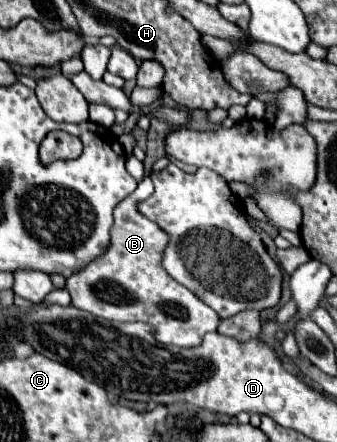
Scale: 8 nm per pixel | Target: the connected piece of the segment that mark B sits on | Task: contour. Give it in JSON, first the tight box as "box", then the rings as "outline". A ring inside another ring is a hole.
{"box":[65,177,221,347],"outline":[[[145,177],[137,185],[137,189],[115,207],[115,213],[113,213],[115,225],[111,229],[111,245],[107,247],[105,253],[101,253],[97,259],[93,259],[83,271],[71,275],[67,279],[65,287],[71,293],[73,305],[81,311],[87,311],[95,317],[103,317],[103,319],[111,319],[111,321],[141,321],[141,323],[147,323],[147,325],[153,327],[155,339],[163,345],[199,347],[203,343],[205,333],[217,331],[217,325],[219,325],[221,319],[209,305],[205,305],[197,295],[193,295],[189,289],[185,289],[173,277],[169,277],[165,273],[165,269],[161,267],[161,255],[163,255],[163,249],[165,249],[169,237],[153,221],[145,219],[135,207],[135,203],[139,199],[147,199],[151,193],[153,193],[153,183],[149,181],[149,177]]]}

